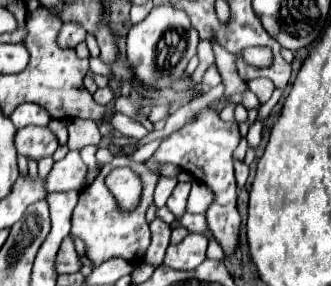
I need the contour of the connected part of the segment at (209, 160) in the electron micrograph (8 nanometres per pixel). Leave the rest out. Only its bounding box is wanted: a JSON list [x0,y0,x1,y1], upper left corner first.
[146,109,240,253]

